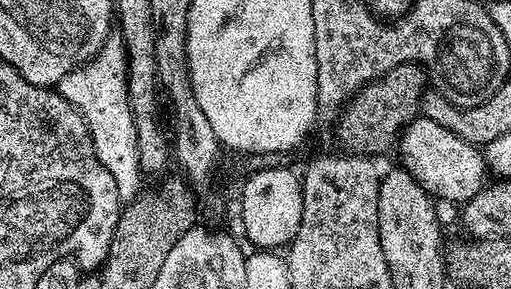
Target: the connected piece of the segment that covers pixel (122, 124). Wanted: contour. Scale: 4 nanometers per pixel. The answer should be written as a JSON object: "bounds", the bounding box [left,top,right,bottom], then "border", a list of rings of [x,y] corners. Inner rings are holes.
{"bounds":[58,33,142,201],"border":[[[119,33],[109,35],[108,40],[102,45],[102,49],[98,49],[98,53],[94,53],[92,59],[83,63],[81,67],[74,68],[70,73],[66,73],[66,77],[62,77],[62,81],[58,84],[58,90],[60,95],[66,97],[66,101],[70,101],[83,115],[92,138],[94,153],[98,157],[98,161],[102,161],[102,165],[106,165],[106,173],[110,173],[110,177],[114,177],[114,185],[118,187],[120,200],[131,201],[137,198],[142,191],[140,188],[142,172],[138,161],[138,133],[134,129],[134,117],[128,100],[128,54]]]}

